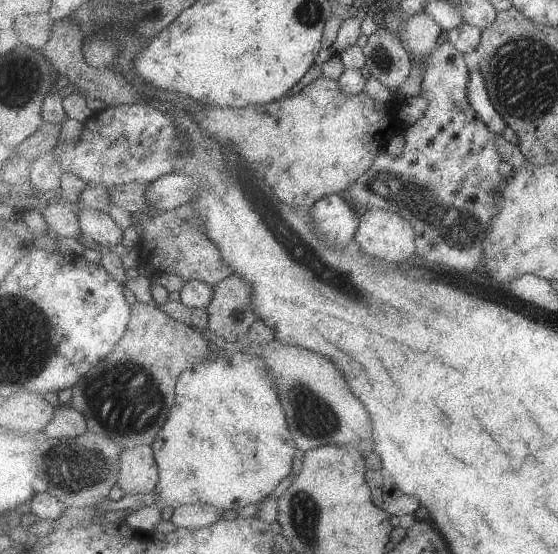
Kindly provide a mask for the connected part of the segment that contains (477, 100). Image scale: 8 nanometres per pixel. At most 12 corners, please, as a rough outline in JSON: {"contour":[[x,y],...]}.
{"contour":[[479,67],[470,75],[468,94],[483,121],[501,135],[508,123],[493,105]]}

